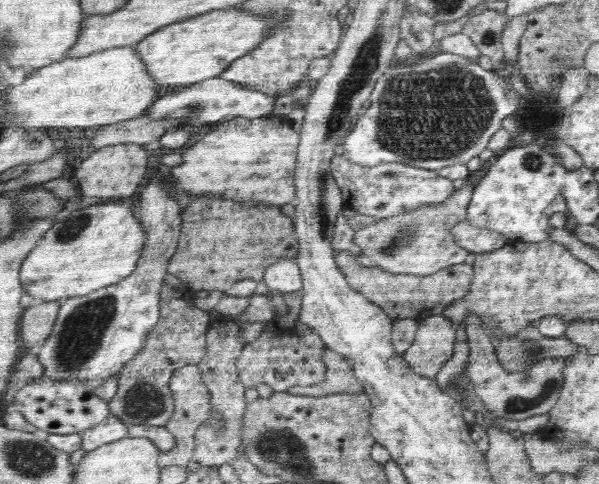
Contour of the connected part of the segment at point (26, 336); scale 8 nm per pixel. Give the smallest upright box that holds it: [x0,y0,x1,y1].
[19,300,64,351]

